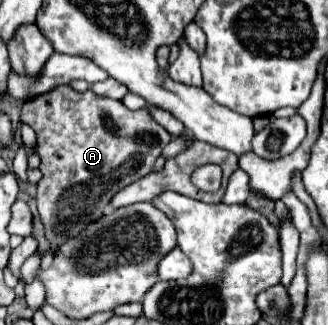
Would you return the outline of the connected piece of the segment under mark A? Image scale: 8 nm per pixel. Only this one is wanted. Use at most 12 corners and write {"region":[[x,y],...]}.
{"region":[[70,86],[24,102],[54,248],[152,172],[146,108]]}

